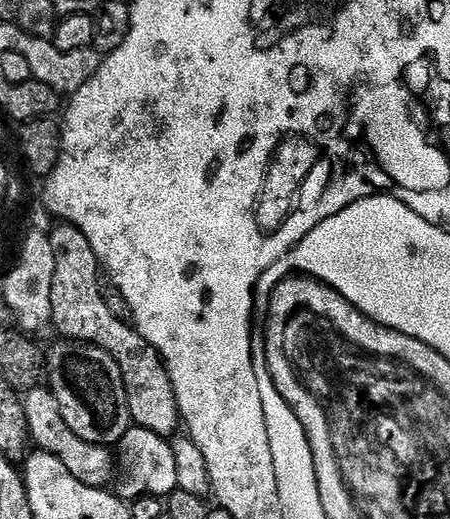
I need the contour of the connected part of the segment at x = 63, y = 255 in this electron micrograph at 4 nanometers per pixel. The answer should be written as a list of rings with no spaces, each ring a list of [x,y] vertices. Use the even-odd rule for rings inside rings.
[[[61,222],[56,226],[57,229],[49,232],[52,260],[49,310],[52,327],[57,327],[62,332],[62,337],[82,344],[94,344],[110,352],[115,362],[119,362],[119,370],[127,390],[130,421],[157,435],[176,437],[183,421],[179,402],[175,398],[175,386],[160,354],[155,346],[151,346],[151,342],[147,342],[147,338],[138,334],[136,327],[128,319],[120,320],[109,309],[109,304],[101,293],[101,280],[97,277],[97,250],[91,246],[88,235],[79,231],[76,224]]]

